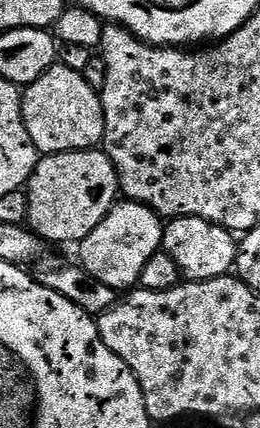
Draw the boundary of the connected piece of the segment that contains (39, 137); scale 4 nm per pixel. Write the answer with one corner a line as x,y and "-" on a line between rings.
57,64
48,69
38,80
34,80
34,84
23,87
20,103
26,132
30,132
30,140
41,155
65,154
71,150
91,150
103,143
104,109
100,103
97,87
92,87
84,77
81,71

